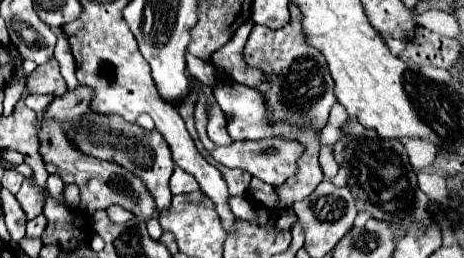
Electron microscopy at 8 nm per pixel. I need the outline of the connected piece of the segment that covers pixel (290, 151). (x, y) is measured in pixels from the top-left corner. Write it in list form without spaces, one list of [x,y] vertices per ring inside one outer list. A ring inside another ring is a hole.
[[[188,73],[188,81],[192,85],[192,91],[198,95],[198,103],[194,107],[194,121],[196,121],[196,129],[198,129],[198,137],[204,145],[204,149],[222,165],[226,167],[238,167],[246,173],[250,173],[252,177],[262,179],[264,183],[272,185],[272,187],[280,187],[282,183],[286,183],[286,179],[290,179],[292,175],[296,175],[298,171],[298,159],[304,155],[304,145],[296,139],[286,139],[286,137],[266,137],[266,139],[258,139],[258,141],[232,141],[232,145],[228,147],[218,147],[214,145],[208,135],[206,135],[206,125],[208,125],[208,109],[206,109],[206,101],[204,101],[204,91],[202,91],[202,83],[198,81],[198,77]],[[266,147],[276,147],[278,155],[270,157],[270,155],[262,155],[262,149]]]

